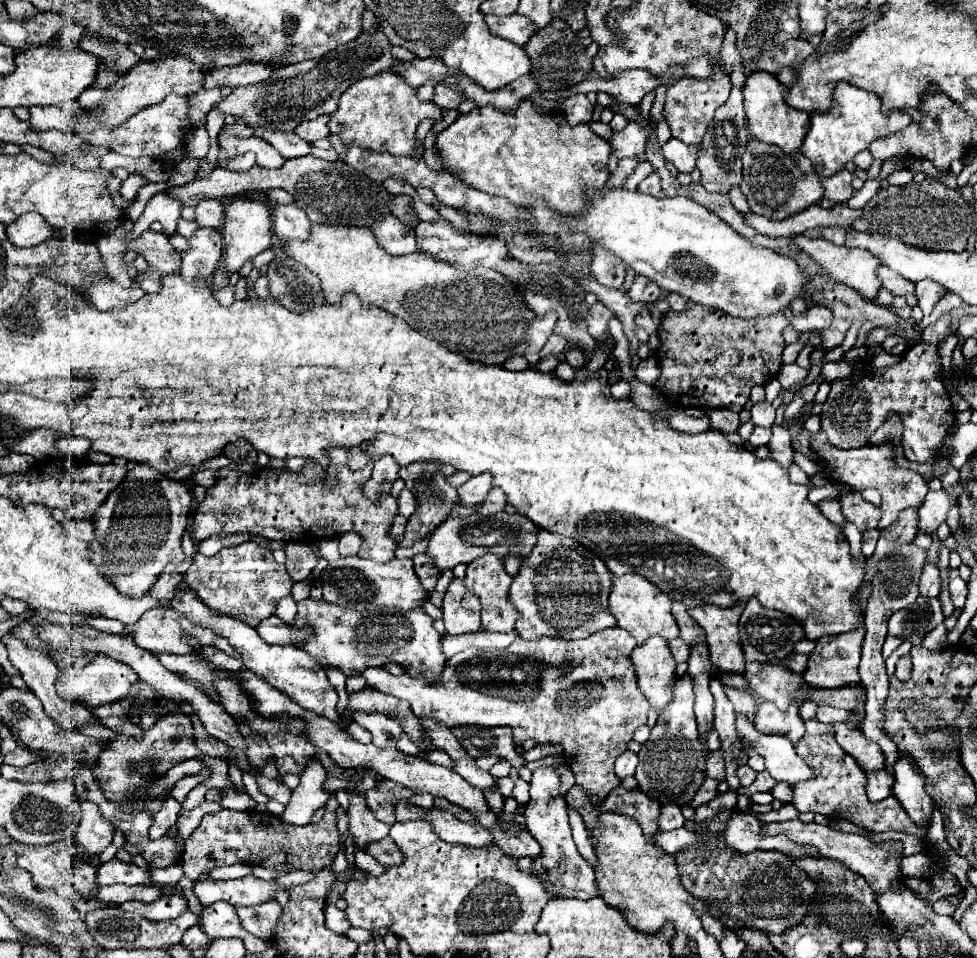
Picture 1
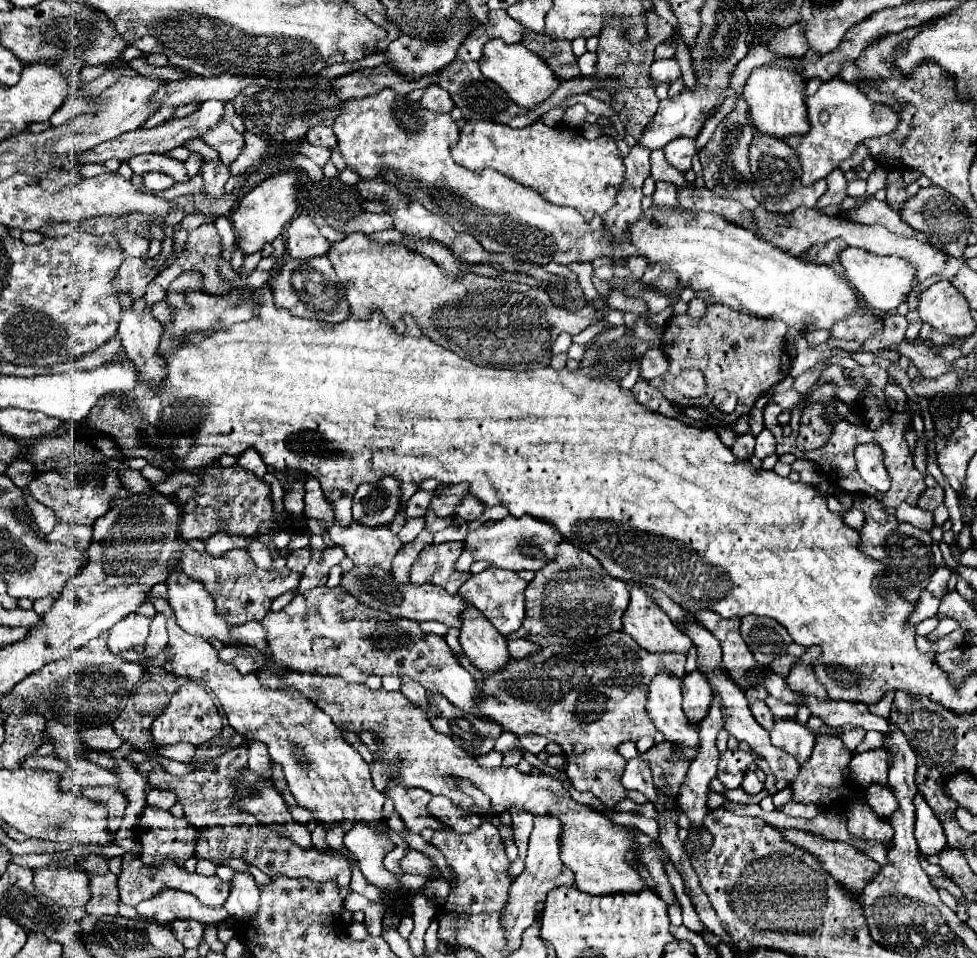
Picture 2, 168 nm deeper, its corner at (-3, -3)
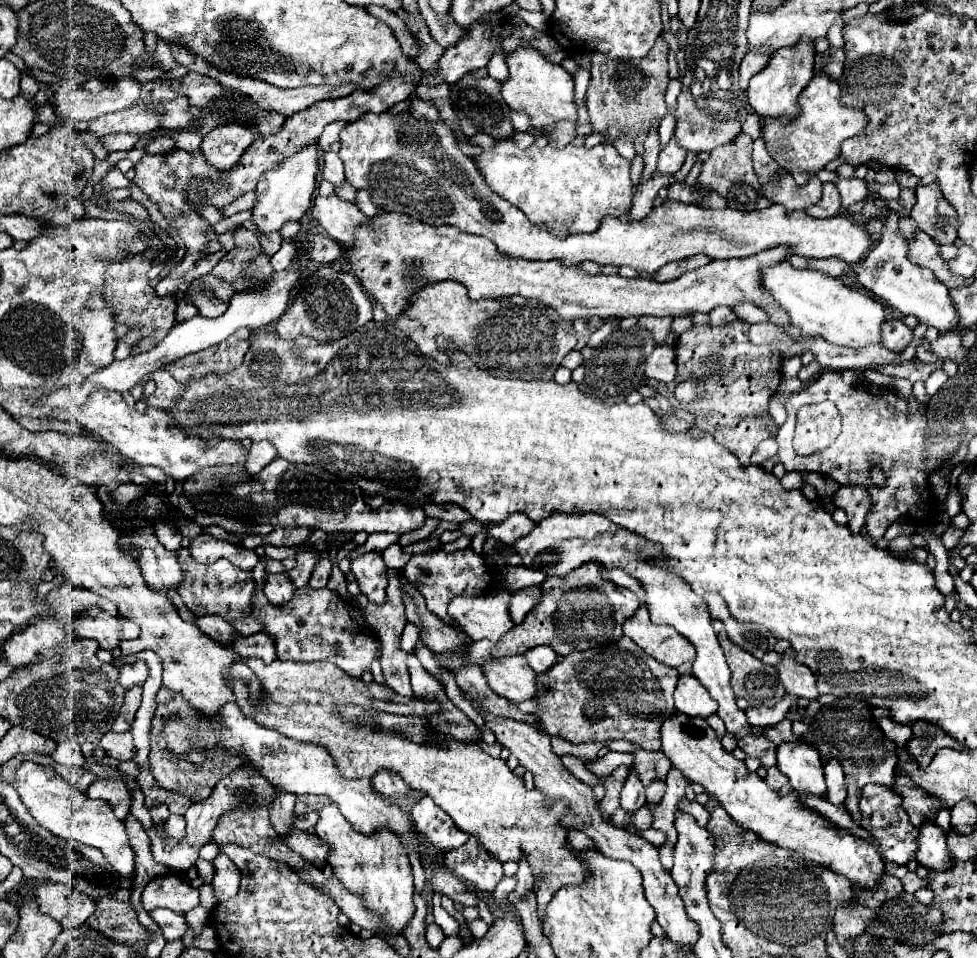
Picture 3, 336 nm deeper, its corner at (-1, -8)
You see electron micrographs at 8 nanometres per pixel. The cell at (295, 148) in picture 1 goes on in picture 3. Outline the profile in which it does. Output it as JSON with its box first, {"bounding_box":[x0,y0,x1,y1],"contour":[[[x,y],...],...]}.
{"bounding_box":[322,152,344,186],"contour":[[[336,152],[324,154],[324,166],[322,166],[322,178],[332,182],[334,186],[340,186],[344,182],[344,164],[338,158]]]}

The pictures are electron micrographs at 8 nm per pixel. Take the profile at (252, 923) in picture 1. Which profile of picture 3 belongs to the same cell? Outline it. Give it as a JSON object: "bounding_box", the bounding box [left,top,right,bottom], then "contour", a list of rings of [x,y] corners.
{"bounding_box":[212,852,240,902],"contour":[[[220,852],[212,860],[212,866],[214,866],[212,888],[214,888],[216,898],[220,902],[230,900],[232,896],[236,896],[236,892],[240,888],[240,872],[238,872],[238,868],[234,866],[234,862],[228,856],[224,856],[224,852]]]}

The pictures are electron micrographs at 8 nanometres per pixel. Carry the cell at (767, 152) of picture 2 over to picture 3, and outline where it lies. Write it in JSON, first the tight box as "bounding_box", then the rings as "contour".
{"bounding_box":[754,138,822,212],"contour":[[[762,138],[754,142],[754,170],[764,186],[764,196],[768,196],[770,202],[780,204],[786,208],[786,212],[808,208],[816,204],[822,196],[822,182],[818,176],[812,176],[804,186],[798,186],[790,172],[784,172],[772,156],[768,156],[766,144]]]}

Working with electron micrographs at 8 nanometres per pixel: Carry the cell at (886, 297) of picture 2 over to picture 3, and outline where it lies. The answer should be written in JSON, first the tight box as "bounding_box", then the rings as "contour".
{"bounding_box":[854,212,958,332],"contour":[[[888,212],[884,220],[882,240],[858,264],[854,264],[854,278],[874,296],[882,298],[884,304],[896,308],[900,314],[914,314],[926,326],[934,326],[938,332],[948,332],[958,328],[958,312],[954,310],[954,302],[946,284],[942,284],[930,270],[918,268],[906,258],[908,246],[898,232],[898,216]]]}

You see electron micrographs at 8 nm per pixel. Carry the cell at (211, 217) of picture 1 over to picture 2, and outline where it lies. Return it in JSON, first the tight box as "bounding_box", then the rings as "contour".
{"bounding_box":[202,161,230,197],"contour":[[[222,161],[204,163],[204,167],[202,167],[202,179],[204,179],[202,195],[222,197],[224,195],[224,185],[226,185],[228,177],[230,177],[228,167]]]}

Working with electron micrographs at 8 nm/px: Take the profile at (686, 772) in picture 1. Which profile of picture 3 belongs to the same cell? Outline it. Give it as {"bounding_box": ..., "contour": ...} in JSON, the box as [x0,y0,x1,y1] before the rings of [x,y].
{"bounding_box":[674,674,716,716],"contour":[[[680,674],[674,700],[678,712],[686,716],[712,716],[716,712],[716,702],[692,674]]]}

